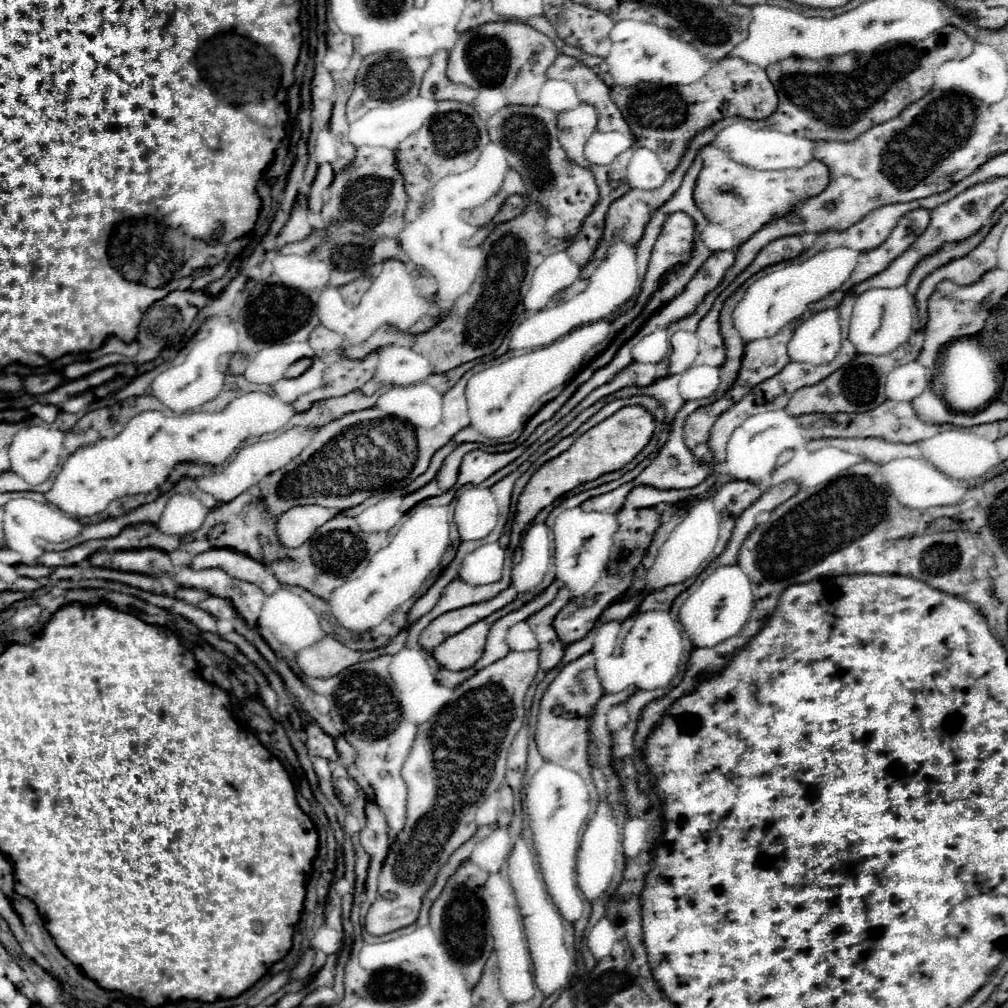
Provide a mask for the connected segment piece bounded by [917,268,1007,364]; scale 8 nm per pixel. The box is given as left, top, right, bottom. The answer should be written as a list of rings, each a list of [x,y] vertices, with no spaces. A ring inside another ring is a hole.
[[[993,268],[985,272],[977,282],[969,286],[959,286],[951,294],[943,294],[935,290],[929,298],[929,320],[927,320],[927,340],[923,344],[921,354],[917,356],[919,364],[933,364],[937,360],[937,354],[943,344],[963,338],[963,336],[973,336],[983,328],[983,322],[987,320],[991,308],[1007,294],[1007,272]]]

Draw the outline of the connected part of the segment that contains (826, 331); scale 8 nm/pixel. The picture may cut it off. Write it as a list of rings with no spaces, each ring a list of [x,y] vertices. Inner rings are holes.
[[[835,308],[821,310],[809,320],[801,322],[789,344],[787,352],[793,362],[827,364],[831,362],[841,346],[841,326]]]

